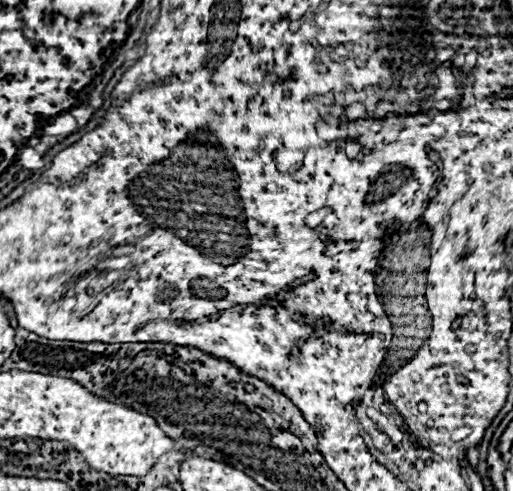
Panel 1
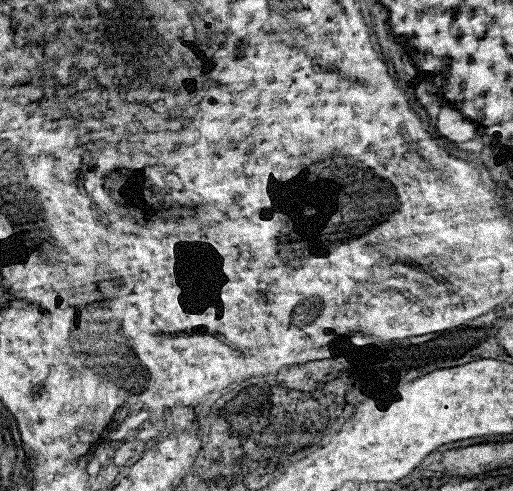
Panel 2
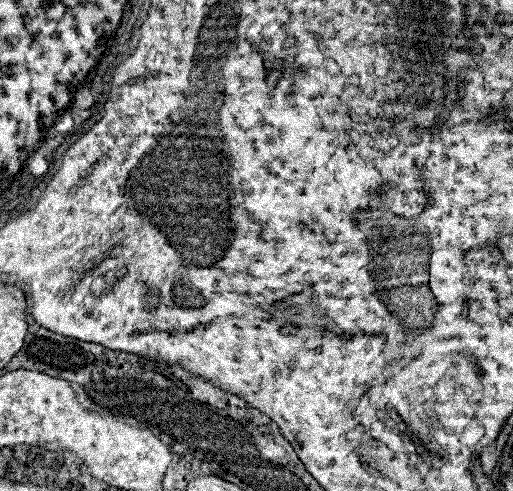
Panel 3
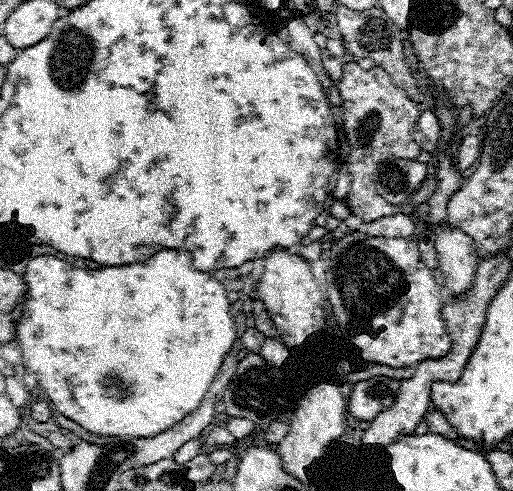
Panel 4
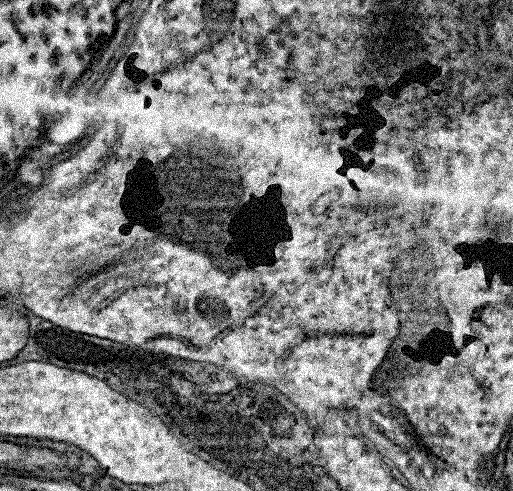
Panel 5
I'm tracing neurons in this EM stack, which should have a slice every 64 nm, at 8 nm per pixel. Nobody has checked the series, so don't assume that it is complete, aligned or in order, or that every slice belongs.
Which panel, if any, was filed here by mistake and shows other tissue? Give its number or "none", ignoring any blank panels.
4

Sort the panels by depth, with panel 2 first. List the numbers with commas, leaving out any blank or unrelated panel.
2, 5, 1, 3

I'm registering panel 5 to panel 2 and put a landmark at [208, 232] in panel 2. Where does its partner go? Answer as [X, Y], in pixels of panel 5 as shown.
[313, 234]

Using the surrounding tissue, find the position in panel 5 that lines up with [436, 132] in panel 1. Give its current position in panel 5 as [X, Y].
[425, 142]

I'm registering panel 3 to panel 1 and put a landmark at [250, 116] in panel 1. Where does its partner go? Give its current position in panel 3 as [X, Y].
[246, 107]

